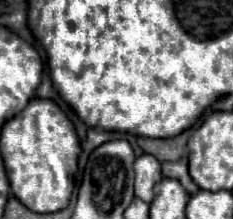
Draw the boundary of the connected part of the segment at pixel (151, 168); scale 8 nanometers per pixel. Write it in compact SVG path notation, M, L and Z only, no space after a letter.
M144 154L134 162L134 172L136 172L136 182L134 182L136 196L142 198L144 202L152 202L154 186L156 186L156 182L162 180L160 162L154 156Z

